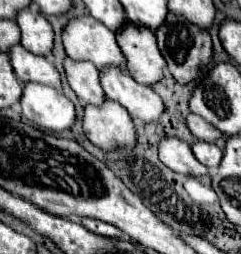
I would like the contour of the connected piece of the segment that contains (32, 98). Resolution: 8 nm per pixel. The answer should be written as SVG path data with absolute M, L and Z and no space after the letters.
M23 85L19 103L23 115L43 131L61 133L71 129L75 123L73 103L61 91L47 85Z

